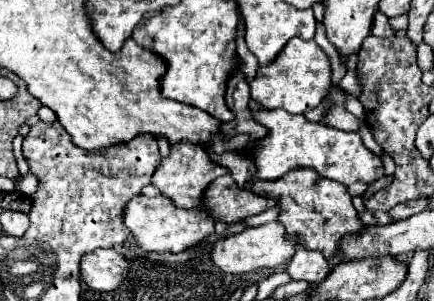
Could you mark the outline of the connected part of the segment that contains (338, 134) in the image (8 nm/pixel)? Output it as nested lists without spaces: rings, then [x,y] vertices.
[[[282,109],[260,111],[254,115],[254,119],[264,127],[268,127],[268,135],[252,145],[258,177],[264,181],[280,179],[284,173],[288,173],[294,167],[312,167],[322,177],[334,179],[346,187],[358,181],[372,183],[384,177],[382,159],[362,143],[358,133],[346,133],[320,123],[310,123],[304,119],[304,115],[290,115]]]

